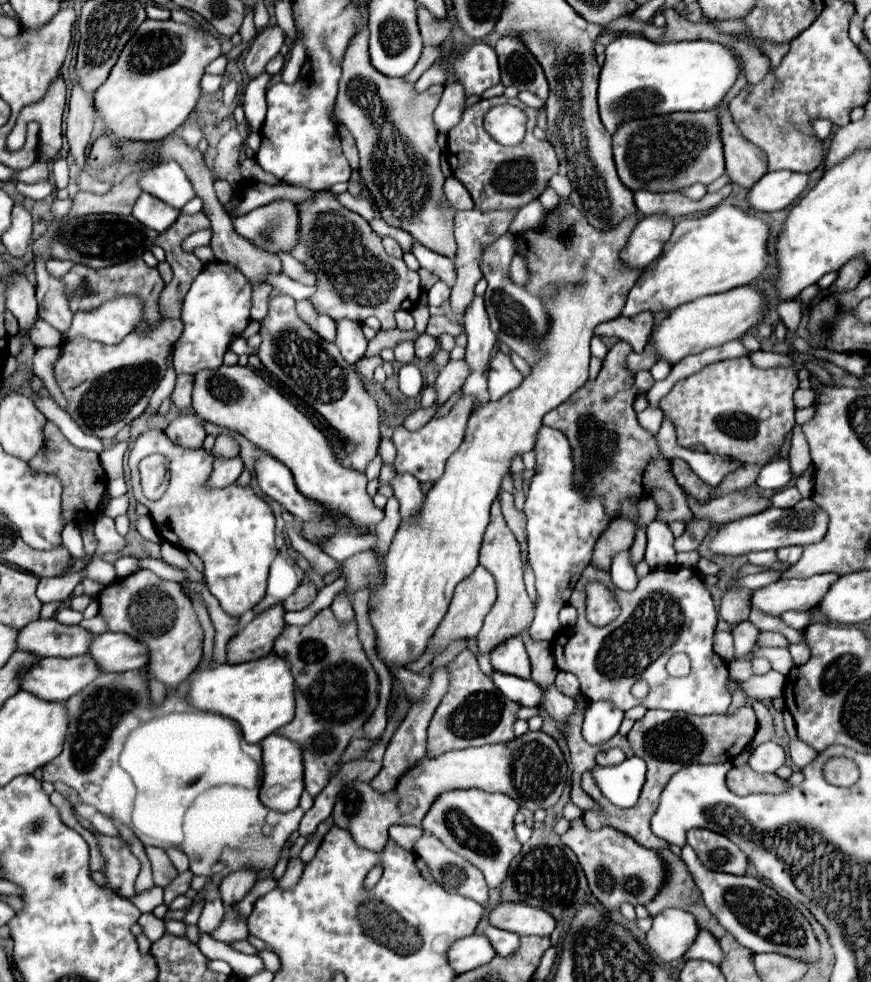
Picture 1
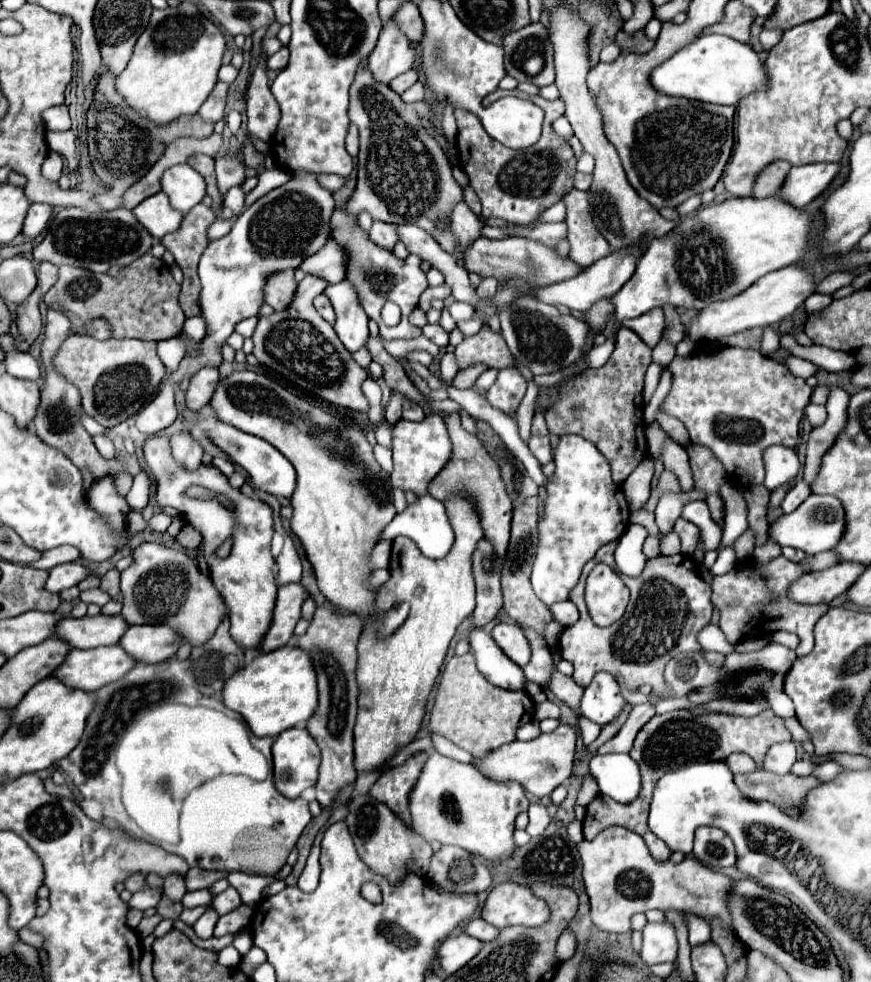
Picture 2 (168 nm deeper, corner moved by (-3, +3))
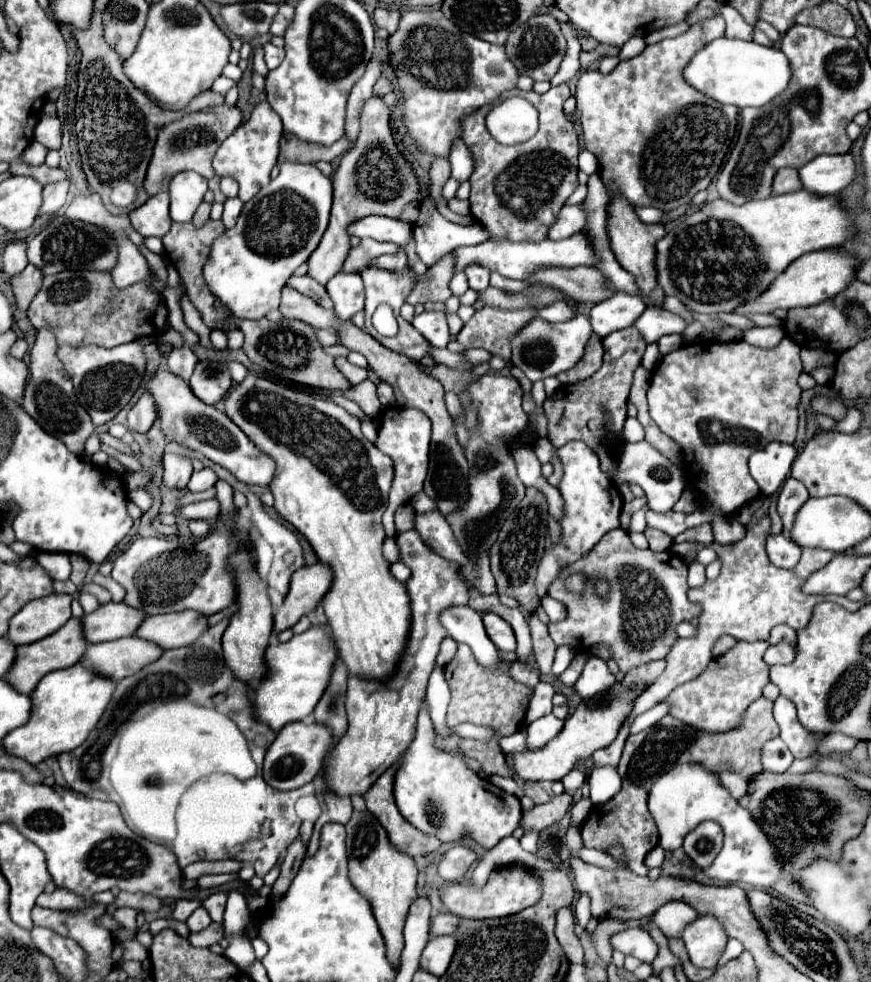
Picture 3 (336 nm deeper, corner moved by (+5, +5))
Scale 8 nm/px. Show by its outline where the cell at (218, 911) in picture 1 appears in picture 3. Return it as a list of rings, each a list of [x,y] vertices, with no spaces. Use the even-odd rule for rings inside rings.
[[[199,907],[199,909],[195,909],[191,913],[191,917],[187,919],[187,925],[189,925],[191,931],[203,931],[203,929],[207,929],[211,925],[211,917],[203,907]]]

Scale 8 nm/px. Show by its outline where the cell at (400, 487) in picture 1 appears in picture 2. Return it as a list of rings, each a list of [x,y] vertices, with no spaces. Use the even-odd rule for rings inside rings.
[[[425,495],[425,497],[419,497],[415,503],[411,503],[403,513],[397,513],[393,517],[393,521],[383,529],[379,541],[391,541],[399,535],[405,535],[409,539],[413,539],[417,543],[417,547],[423,551],[425,557],[431,557],[431,559],[441,559],[449,553],[451,545],[453,545],[453,529],[449,525],[449,519],[447,519],[447,513],[445,513],[445,507],[441,501],[433,499],[431,495]]]

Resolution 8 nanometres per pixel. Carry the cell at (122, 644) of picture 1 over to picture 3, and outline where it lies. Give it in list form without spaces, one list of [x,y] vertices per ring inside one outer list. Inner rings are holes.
[[[177,611],[147,617],[135,635],[149,639],[163,649],[175,649],[195,643],[207,627],[207,617],[201,617],[199,611]]]

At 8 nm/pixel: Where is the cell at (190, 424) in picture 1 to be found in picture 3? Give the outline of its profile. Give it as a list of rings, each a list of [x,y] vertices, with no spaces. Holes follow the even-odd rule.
[[[165,455],[163,457],[163,485],[167,489],[185,489],[189,479],[191,479],[191,473],[193,473],[193,467],[191,467],[191,461],[187,457],[181,457],[181,455]]]

